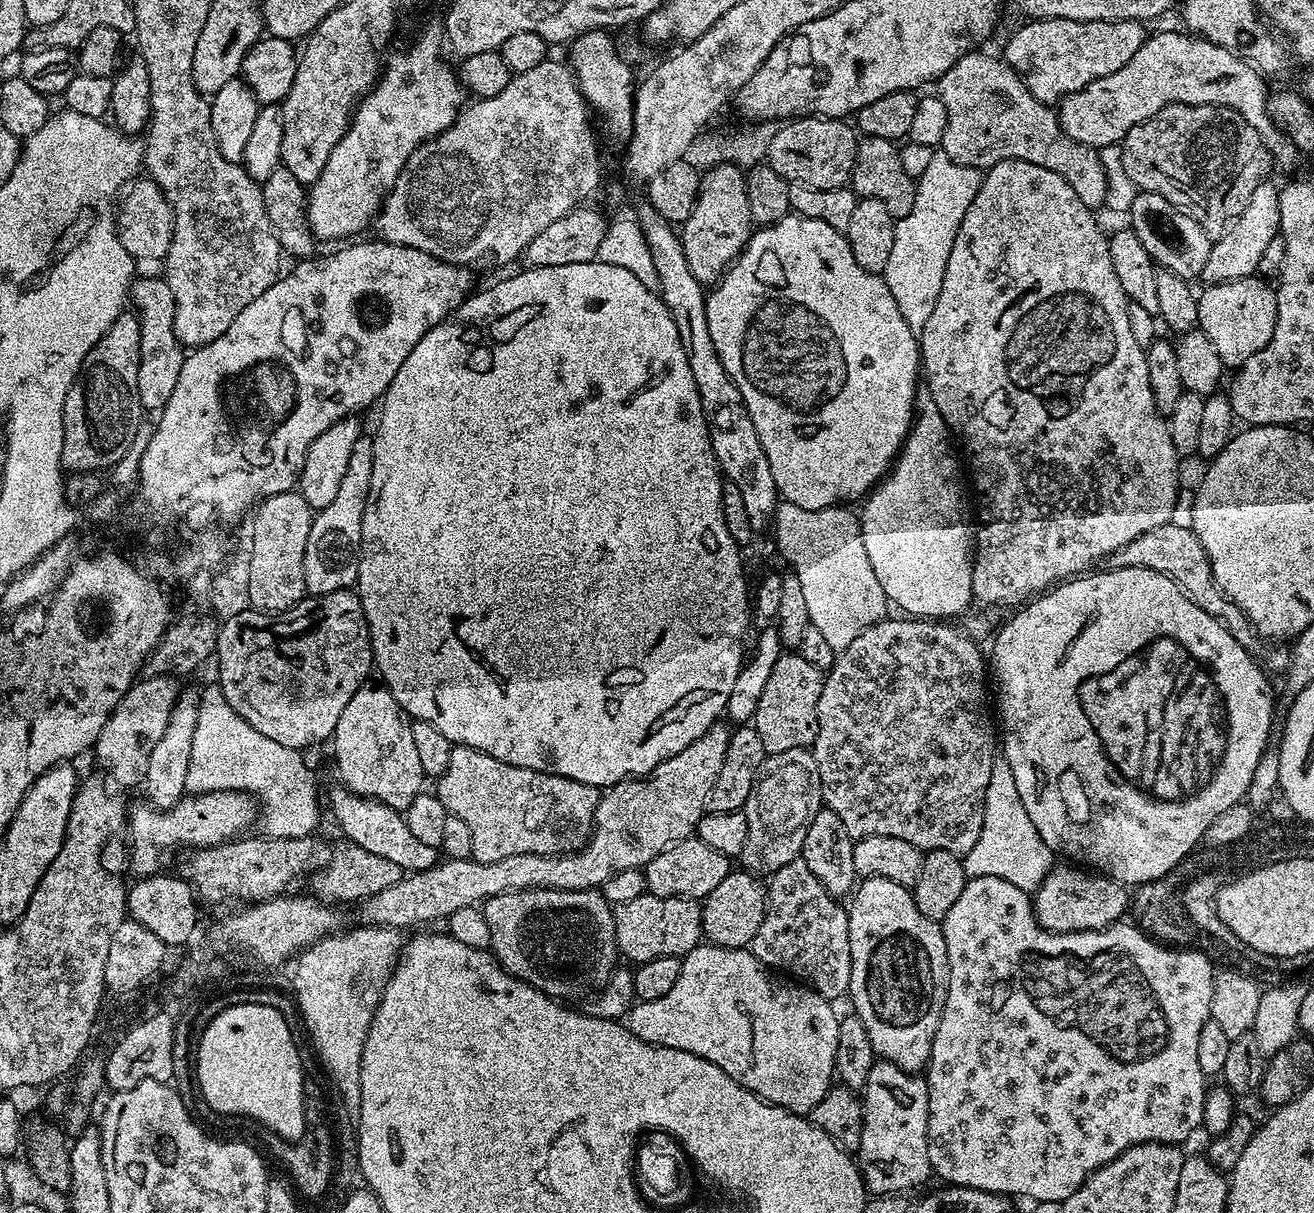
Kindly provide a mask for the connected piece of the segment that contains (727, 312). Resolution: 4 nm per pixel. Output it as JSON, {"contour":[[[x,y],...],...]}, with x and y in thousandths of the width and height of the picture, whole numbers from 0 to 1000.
{"contour":[[[605,176],[596,178],[591,185],[576,187],[568,203],[564,206],[563,212],[538,242],[537,269],[540,269],[540,282],[543,282],[546,295],[549,295],[553,308],[559,318],[562,318],[565,331],[571,341],[571,348],[574,348],[574,354],[577,354],[577,364],[580,364],[580,371],[583,371],[583,381],[586,381],[586,391],[589,391],[591,406],[596,411],[604,414],[604,417],[610,417],[610,420],[635,419],[643,414],[648,414],[645,412],[654,413],[660,410],[678,387],[691,360],[699,322],[697,310],[699,313],[702,307],[702,298],[699,279],[693,269],[689,269],[689,262],[686,262],[683,256],[683,249],[680,249],[680,242],[677,242],[672,227],[656,223],[656,219],[650,216],[645,194],[635,190],[635,186],[629,186],[629,183]]]}

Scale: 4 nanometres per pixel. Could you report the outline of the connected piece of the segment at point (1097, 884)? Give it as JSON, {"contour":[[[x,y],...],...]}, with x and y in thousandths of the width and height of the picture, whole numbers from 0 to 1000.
{"contour":[[[822,714],[813,715],[816,716],[801,715],[787,736],[788,758],[793,764],[801,768],[823,768],[844,765],[856,758],[860,749],[860,735],[856,730]]]}

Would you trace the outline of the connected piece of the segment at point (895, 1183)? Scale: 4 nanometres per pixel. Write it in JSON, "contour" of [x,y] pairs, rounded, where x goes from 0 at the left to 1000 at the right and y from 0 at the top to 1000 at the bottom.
{"contour":[[[667,873],[656,898],[653,959],[658,978],[664,984],[691,984],[693,979],[705,975],[706,969],[710,969],[706,954],[706,891],[702,886],[686,882],[676,874]]]}

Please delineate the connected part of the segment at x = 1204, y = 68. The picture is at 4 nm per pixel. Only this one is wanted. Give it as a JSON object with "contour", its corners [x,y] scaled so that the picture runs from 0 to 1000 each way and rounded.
{"contour":[[[901,25],[897,26],[883,26],[881,30],[874,29],[871,32],[871,37],[866,41],[866,45],[863,45],[863,48],[860,48],[860,51],[857,51],[857,54],[854,54],[854,58],[851,58],[848,61],[842,61],[842,64],[836,64],[827,69],[823,75],[811,79],[809,82],[806,83],[805,98],[807,107],[814,114],[817,114],[817,117],[823,117],[830,122],[841,124],[840,122],[845,121],[846,119],[852,120],[856,110],[863,107],[863,104],[872,101],[872,97],[881,94],[881,91],[884,91],[887,87],[891,86],[926,86],[945,94],[945,97],[948,97],[948,101],[951,101],[951,104],[954,104],[954,107],[957,107],[957,110],[962,115],[962,120],[968,125],[969,133],[973,138],[974,135],[977,138],[985,138],[988,126],[986,121],[980,116],[980,113],[967,97],[965,91],[967,73],[962,70],[963,63],[950,50],[944,46],[940,46],[936,41],[920,33],[916,33],[912,29],[905,28]]]}

